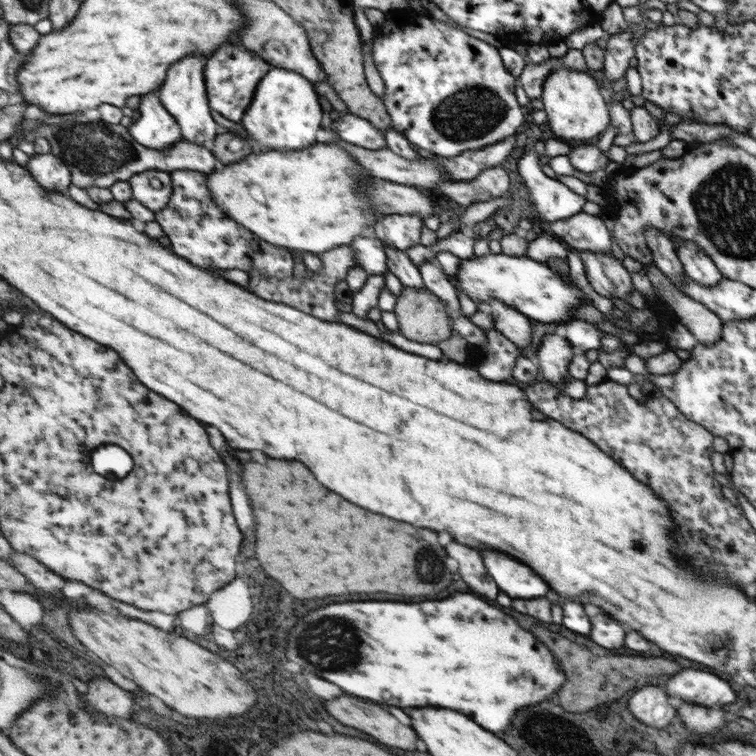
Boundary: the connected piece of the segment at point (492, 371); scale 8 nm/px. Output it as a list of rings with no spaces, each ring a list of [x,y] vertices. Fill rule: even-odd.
[[[489,329],[483,333],[487,336],[485,343],[483,345],[470,345],[468,348],[469,353],[471,353],[471,367],[491,382],[512,381],[512,369],[516,366],[516,358],[520,356],[519,349],[495,329]]]

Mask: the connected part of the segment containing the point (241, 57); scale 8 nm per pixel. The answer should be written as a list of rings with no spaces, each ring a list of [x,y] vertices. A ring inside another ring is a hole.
[[[225,46],[225,48],[217,50],[205,66],[205,74],[209,74],[208,100],[213,106],[213,110],[233,122],[241,122],[255,96],[257,84],[264,80],[265,75],[272,68],[272,63],[267,59],[259,58],[257,54],[243,50],[239,46]]]

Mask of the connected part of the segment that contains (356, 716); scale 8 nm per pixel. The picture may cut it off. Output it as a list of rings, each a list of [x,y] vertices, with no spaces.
[[[341,694],[341,696],[335,696],[333,700],[325,700],[323,708],[337,722],[351,726],[355,730],[361,730],[387,746],[403,748],[403,750],[413,748],[413,742],[415,742],[413,730],[399,724],[389,712],[381,710],[375,704],[367,704],[359,698]]]

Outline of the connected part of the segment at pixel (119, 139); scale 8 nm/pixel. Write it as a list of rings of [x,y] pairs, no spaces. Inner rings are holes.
[[[65,116],[57,125],[39,128],[38,136],[45,137],[52,146],[53,154],[63,159],[72,169],[72,184],[82,189],[91,186],[111,188],[117,181],[130,181],[135,174],[157,169],[172,173],[179,169],[195,170],[211,174],[217,168],[217,158],[205,146],[182,139],[167,150],[153,150],[139,144],[131,131],[120,124],[110,124],[102,118],[91,122],[87,116]]]

